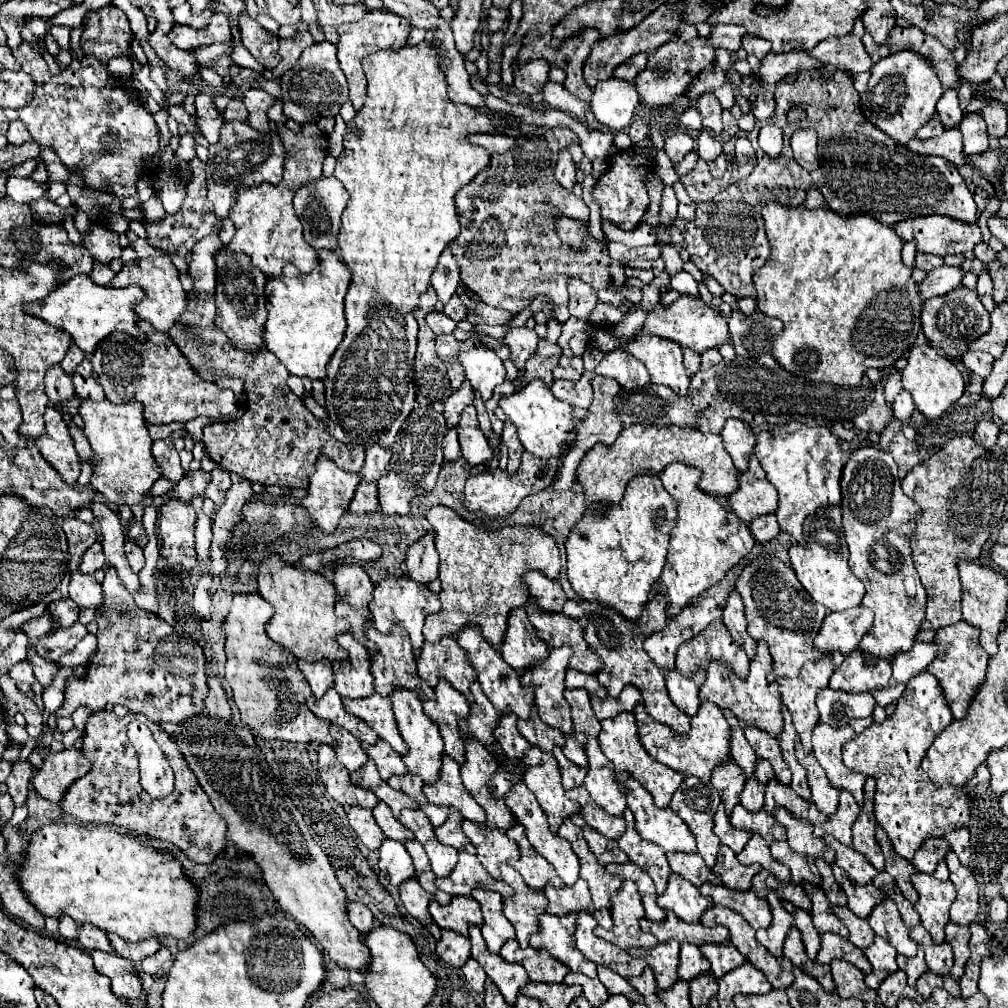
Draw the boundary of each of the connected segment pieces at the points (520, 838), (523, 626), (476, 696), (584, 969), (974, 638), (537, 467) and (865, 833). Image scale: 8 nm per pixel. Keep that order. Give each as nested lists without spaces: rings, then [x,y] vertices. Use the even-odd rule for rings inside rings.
[[[515,822],[505,834],[511,840],[515,840],[519,846],[519,860],[511,860],[509,864],[515,870],[519,870],[519,874],[523,876],[527,886],[531,886],[535,890],[543,890],[543,886],[547,886],[547,884],[553,884],[557,888],[565,886],[563,880],[557,876],[557,872],[551,868],[551,864],[547,864],[547,860],[543,856],[539,856],[539,852],[535,852],[535,848],[531,848],[531,842],[527,840],[527,836],[523,832],[523,824]]]
[[[515,608],[515,612],[507,616],[507,636],[499,648],[505,662],[509,662],[517,672],[523,672],[527,666],[545,660],[547,656],[547,642],[539,640],[525,608]]]
[[[477,680],[471,684],[471,696],[473,696],[473,702],[469,704],[469,714],[463,722],[459,722],[459,728],[461,732],[471,734],[485,744],[491,744],[495,740],[493,728],[497,726],[499,712],[495,712],[493,704],[487,700],[487,696],[483,696]]]
[[[543,912],[539,916],[539,932],[531,936],[533,948],[545,948],[553,958],[567,964],[573,972],[581,972],[585,976],[597,976],[597,964],[587,960],[577,948],[573,940],[575,932],[575,916],[551,916]]]
[[[963,620],[953,626],[945,626],[945,628],[937,630],[935,642],[939,644],[939,652],[937,652],[937,658],[929,664],[927,672],[937,676],[939,684],[945,692],[945,698],[949,700],[953,716],[955,716],[955,720],[959,720],[967,714],[967,708],[971,706],[971,698],[975,698],[975,692],[979,690],[979,686],[985,680],[989,654],[983,652],[981,644],[979,644],[979,628],[975,628]]]
[[[523,456],[521,458],[521,466],[515,474],[507,472],[507,470],[501,470],[501,468],[495,468],[495,470],[481,470],[473,476],[469,476],[467,484],[465,484],[465,506],[469,510],[475,510],[479,514],[487,514],[487,516],[507,516],[509,512],[513,512],[519,502],[529,496],[529,494],[535,494],[535,492],[541,492],[545,488],[549,488],[553,482],[555,482],[555,476],[559,472],[563,464],[563,458],[557,456],[557,458],[551,458],[551,460],[539,460],[535,456]]]
[[[875,780],[865,782],[865,802],[861,806],[861,814],[857,822],[853,824],[853,848],[871,860],[871,864],[877,870],[883,870],[885,856],[879,848],[879,842],[875,840],[875,826],[877,820],[873,816],[873,792],[875,792]]]

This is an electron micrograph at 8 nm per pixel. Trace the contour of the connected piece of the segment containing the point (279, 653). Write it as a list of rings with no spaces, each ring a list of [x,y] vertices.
[[[258,592],[240,593],[233,596],[231,614],[225,620],[223,628],[227,634],[227,664],[225,664],[225,678],[233,690],[233,700],[241,712],[241,724],[249,728],[257,742],[263,742],[265,748],[265,760],[271,766],[273,774],[277,772],[297,772],[307,768],[317,768],[317,744],[321,742],[335,742],[329,734],[331,722],[319,720],[313,712],[309,712],[305,700],[311,696],[311,688],[307,680],[303,680],[303,674],[297,668],[295,656],[287,652],[283,646],[275,644],[265,634],[265,624],[271,620],[273,610]]]

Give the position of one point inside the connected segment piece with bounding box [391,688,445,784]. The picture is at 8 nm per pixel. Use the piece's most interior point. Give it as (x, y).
(425, 745)

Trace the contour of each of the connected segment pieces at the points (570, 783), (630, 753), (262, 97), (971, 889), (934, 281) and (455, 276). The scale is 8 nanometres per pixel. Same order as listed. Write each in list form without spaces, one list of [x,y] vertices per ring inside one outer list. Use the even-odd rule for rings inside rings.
[[[555,746],[553,748],[553,754],[559,762],[559,768],[561,768],[561,776],[563,776],[563,788],[565,790],[571,790],[579,784],[583,784],[583,778],[585,778],[585,772],[587,768],[581,768],[581,766],[575,766],[573,762],[569,762],[563,752],[561,752],[561,746]]]
[[[621,712],[619,716],[607,718],[607,720],[601,722],[601,726],[603,726],[603,730],[601,730],[601,734],[599,734],[599,744],[601,744],[603,754],[615,764],[615,770],[619,770],[619,772],[621,772],[621,770],[627,770],[635,780],[639,780],[639,782],[649,790],[649,794],[653,796],[653,800],[655,800],[655,804],[657,804],[659,808],[669,806],[671,796],[673,796],[675,790],[681,786],[681,782],[685,780],[685,776],[683,776],[681,772],[669,770],[667,766],[659,766],[659,764],[647,754],[647,750],[641,746],[633,712]]]
[[[249,90],[243,96],[243,102],[247,106],[249,118],[247,124],[251,124],[251,128],[255,128],[257,132],[271,132],[269,128],[269,120],[267,120],[267,108],[275,102],[277,98],[263,92],[263,90]]]
[[[947,852],[945,856],[949,872],[951,872],[951,882],[957,888],[957,898],[951,904],[951,922],[959,926],[967,926],[975,920],[977,908],[979,908],[979,894],[977,894],[977,880],[973,872],[959,862],[955,852]]]
[[[941,266],[929,272],[927,280],[919,284],[919,292],[923,298],[933,298],[933,296],[943,296],[955,288],[961,286],[965,276],[963,268],[953,268],[953,266]]]
[[[445,248],[439,264],[431,276],[431,286],[437,290],[439,302],[447,304],[449,298],[455,294],[457,286],[459,286],[459,264],[455,264],[455,258],[451,256],[451,248]]]

